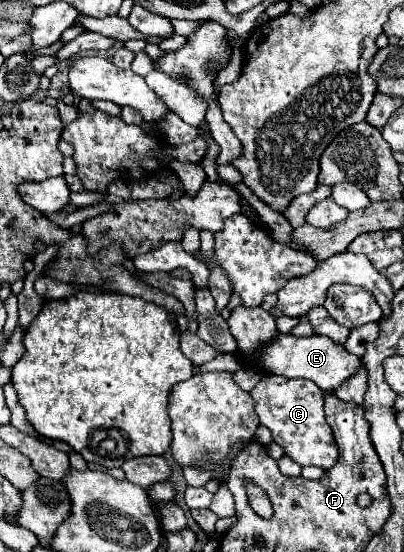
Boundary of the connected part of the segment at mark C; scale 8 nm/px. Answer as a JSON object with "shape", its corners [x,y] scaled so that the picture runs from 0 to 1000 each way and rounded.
{"shape":[[[656,678],[646,692],[621,707],[631,725],[631,746],[651,772],[676,786],[676,801],[705,812],[705,826],[745,844],[785,844],[814,851],[829,844],[839,819],[824,797],[824,783],[800,754],[800,710],[770,688],[710,688],[700,681]]]}

